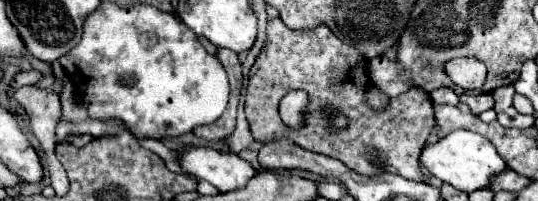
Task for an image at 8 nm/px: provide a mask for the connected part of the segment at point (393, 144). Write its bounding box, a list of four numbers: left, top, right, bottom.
[245,18,433,182]

